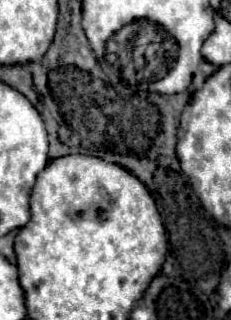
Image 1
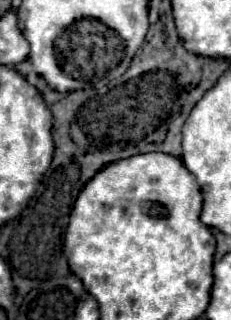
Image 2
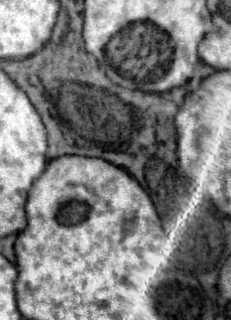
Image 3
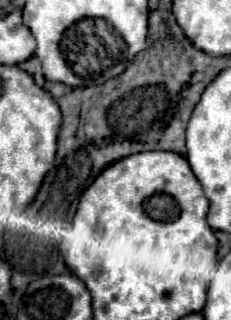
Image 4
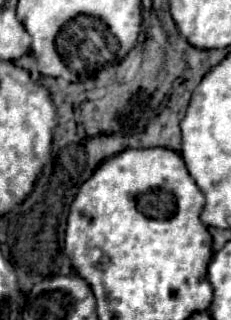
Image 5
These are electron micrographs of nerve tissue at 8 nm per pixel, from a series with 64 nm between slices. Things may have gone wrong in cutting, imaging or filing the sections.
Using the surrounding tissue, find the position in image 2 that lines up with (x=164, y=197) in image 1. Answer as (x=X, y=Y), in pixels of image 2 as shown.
(x=66, y=197)

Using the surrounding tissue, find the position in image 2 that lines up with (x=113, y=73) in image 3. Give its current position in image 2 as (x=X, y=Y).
(x=115, y=69)

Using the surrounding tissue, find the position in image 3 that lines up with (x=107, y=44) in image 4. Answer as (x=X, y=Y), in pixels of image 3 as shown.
(x=126, y=46)

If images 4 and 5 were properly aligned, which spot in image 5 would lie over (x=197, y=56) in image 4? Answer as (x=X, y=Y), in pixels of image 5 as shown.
(x=192, y=54)

